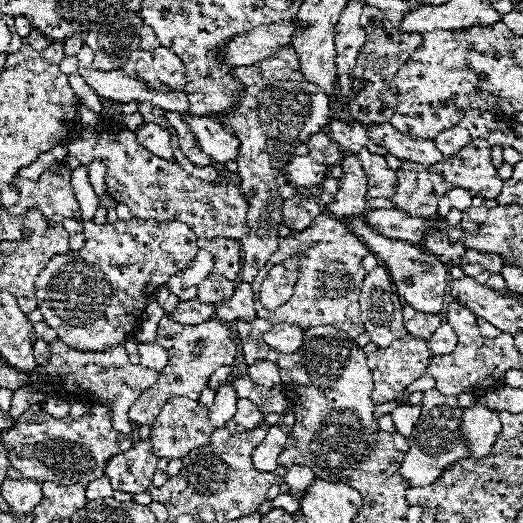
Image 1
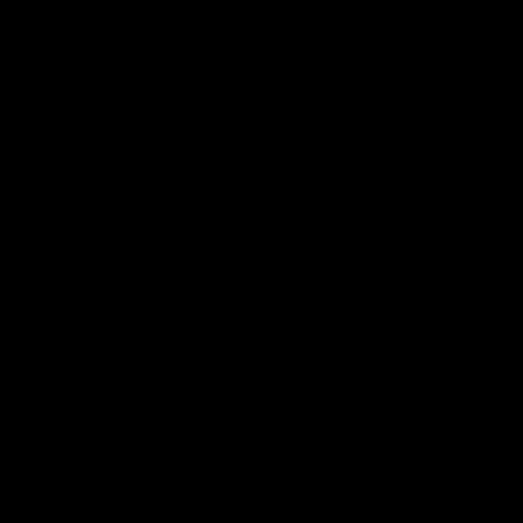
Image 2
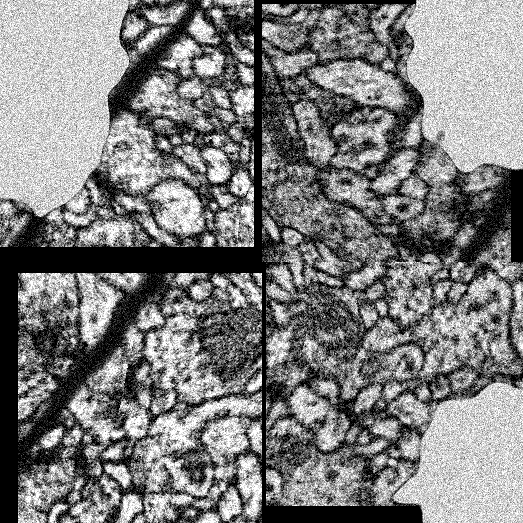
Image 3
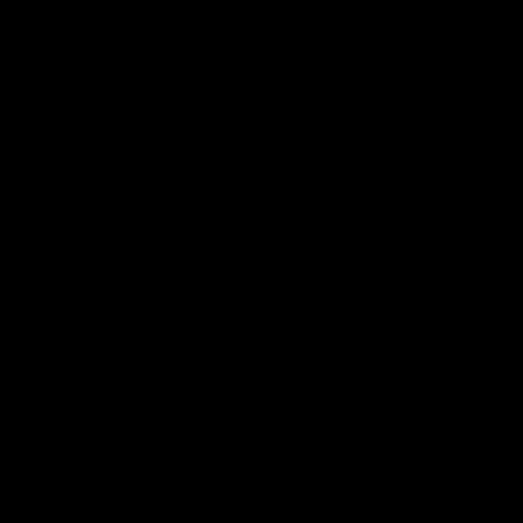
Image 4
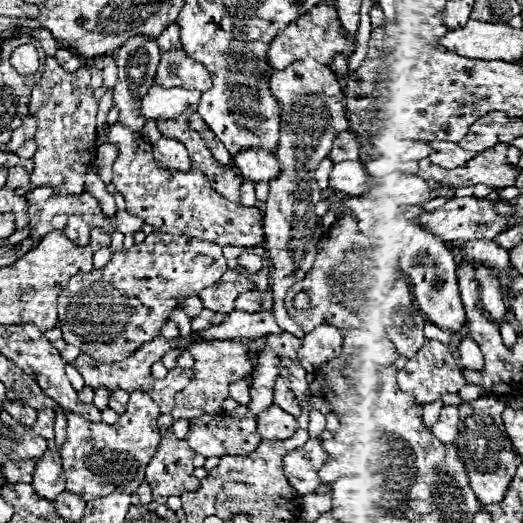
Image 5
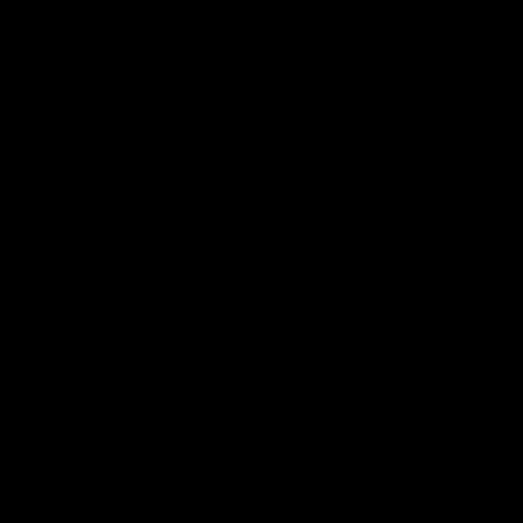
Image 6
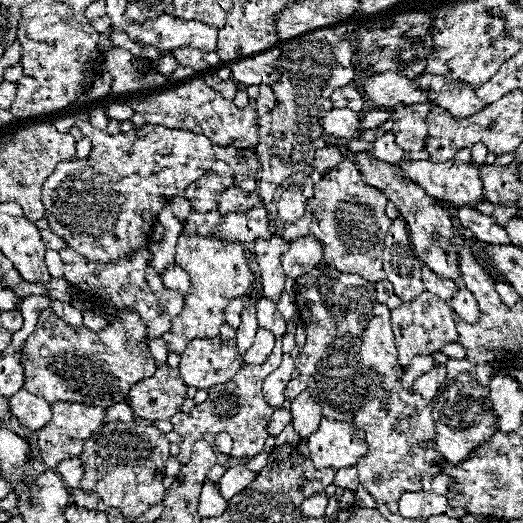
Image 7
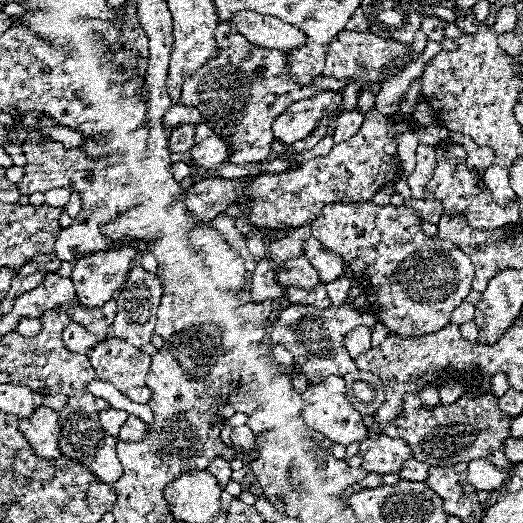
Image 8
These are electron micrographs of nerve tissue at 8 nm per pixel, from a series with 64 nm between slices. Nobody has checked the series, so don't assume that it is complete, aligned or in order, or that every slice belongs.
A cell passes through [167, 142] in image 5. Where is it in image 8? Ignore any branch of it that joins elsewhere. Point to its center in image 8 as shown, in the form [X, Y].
[349, 123]

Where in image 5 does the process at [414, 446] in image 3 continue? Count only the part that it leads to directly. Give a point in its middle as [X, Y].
[170, 471]

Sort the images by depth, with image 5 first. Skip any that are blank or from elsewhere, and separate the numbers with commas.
5, 7, 1, 8, 3

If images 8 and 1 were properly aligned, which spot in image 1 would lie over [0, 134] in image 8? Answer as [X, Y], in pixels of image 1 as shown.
[515, 132]

